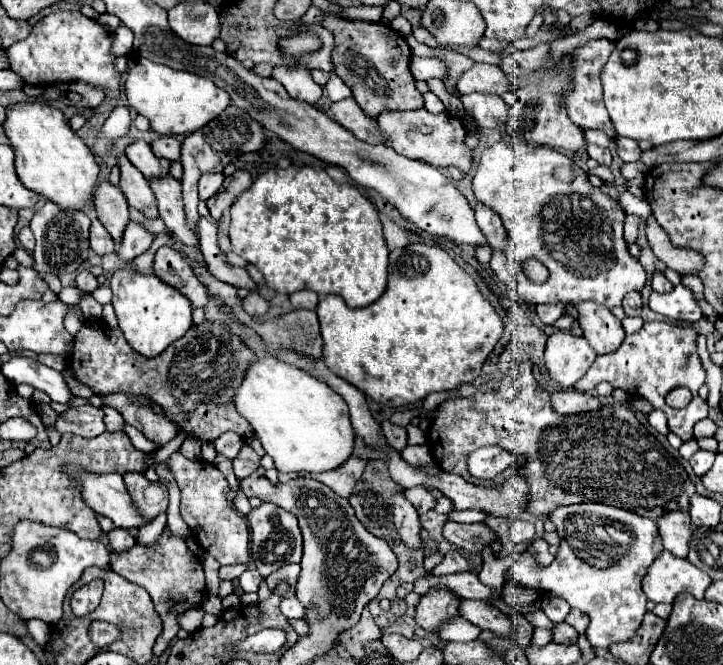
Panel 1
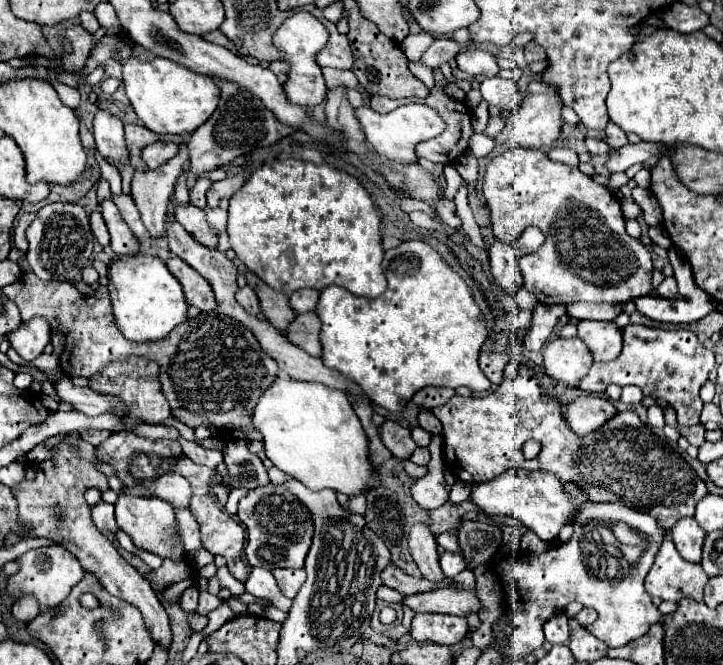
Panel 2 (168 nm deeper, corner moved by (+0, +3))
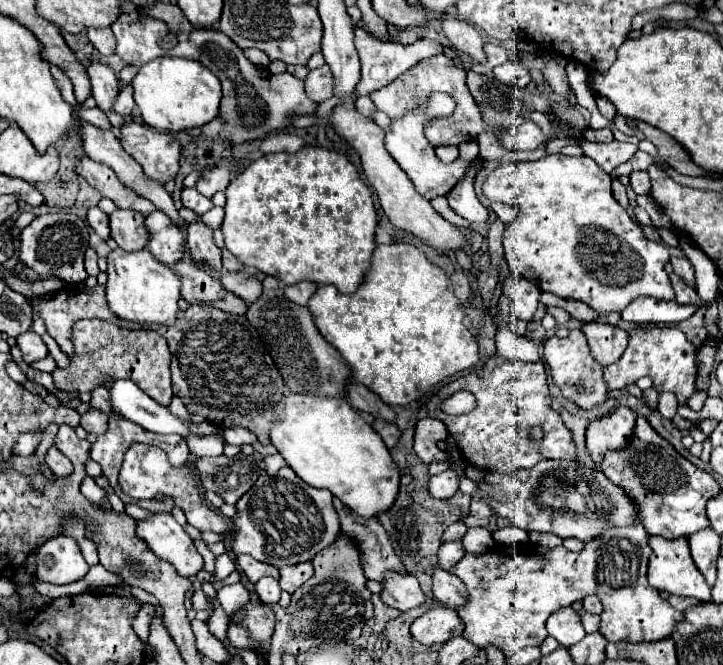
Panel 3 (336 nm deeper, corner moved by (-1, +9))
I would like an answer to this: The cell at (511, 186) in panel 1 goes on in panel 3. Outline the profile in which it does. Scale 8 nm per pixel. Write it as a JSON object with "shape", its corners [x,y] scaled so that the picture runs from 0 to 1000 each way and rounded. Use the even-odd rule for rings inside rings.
{"shape":[[[772,230],[744,242],[694,245],[672,266],[667,284],[678,302],[719,311],[716,326],[697,344],[700,389],[711,414],[736,423],[747,438],[805,453],[824,471],[858,471],[869,456],[888,444],[921,453],[932,450],[932,435],[924,411],[918,408],[921,392],[927,392],[924,371],[891,356],[885,338],[874,332],[866,314],[849,299],[844,263],[835,260],[816,236],[783,236]]]}

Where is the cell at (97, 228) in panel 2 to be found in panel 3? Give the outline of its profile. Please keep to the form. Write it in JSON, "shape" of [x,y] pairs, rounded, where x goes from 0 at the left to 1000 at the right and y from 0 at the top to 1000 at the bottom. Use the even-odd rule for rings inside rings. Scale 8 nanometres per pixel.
{"shape":[[[127,311],[122,317],[122,335],[124,341],[141,356],[141,359],[149,359],[152,356],[152,338],[149,338],[149,323],[144,317],[138,317],[136,311]]]}

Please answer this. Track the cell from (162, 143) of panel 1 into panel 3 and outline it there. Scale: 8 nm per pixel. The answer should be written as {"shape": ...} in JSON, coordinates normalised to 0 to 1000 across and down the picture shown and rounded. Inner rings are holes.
{"shape":[[[172,176],[172,188],[166,191],[163,212],[177,233],[196,251],[199,263],[221,278],[232,275],[243,266],[249,254],[249,215],[238,206],[238,200],[207,194],[205,188]]]}

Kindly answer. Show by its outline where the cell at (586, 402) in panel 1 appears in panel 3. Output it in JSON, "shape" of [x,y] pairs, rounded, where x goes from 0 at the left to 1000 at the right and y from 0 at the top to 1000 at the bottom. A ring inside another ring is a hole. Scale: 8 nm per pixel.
{"shape":[[[855,612],[841,627],[813,636],[811,669],[822,696],[830,696],[841,678],[855,678],[869,672],[874,663],[880,636],[880,621],[869,612]]]}

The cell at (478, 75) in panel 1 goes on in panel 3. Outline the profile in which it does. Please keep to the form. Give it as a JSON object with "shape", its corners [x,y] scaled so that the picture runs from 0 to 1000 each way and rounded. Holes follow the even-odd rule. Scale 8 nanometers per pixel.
{"shape":[[[614,20],[611,23],[611,47],[620,56],[622,68],[631,71],[636,80],[645,80],[658,95],[672,95],[669,59],[650,35],[645,35],[639,29],[628,29],[625,20]]]}

